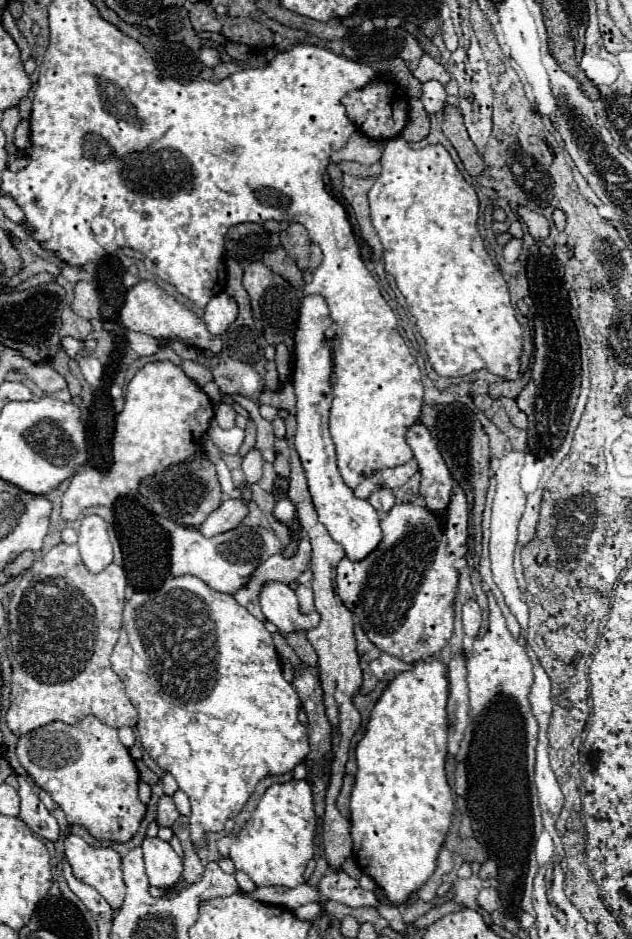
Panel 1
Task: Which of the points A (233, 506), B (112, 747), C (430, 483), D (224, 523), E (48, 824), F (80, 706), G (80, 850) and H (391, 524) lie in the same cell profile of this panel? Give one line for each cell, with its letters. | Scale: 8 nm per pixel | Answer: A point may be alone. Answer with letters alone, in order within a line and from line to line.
A D
B
C
E
F
G
H

